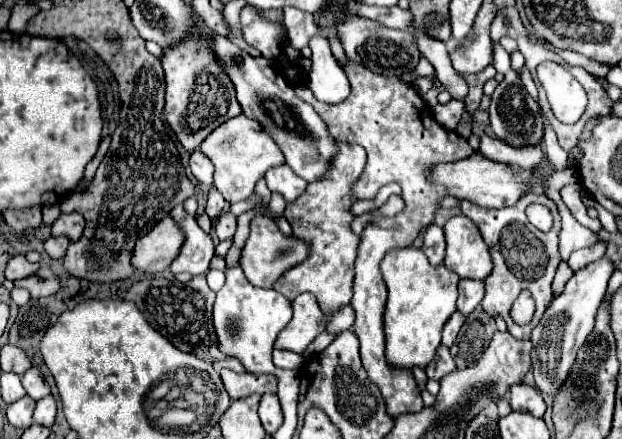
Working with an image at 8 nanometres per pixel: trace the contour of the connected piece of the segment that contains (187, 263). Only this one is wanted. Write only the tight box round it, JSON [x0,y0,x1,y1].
[169,206,215,276]

